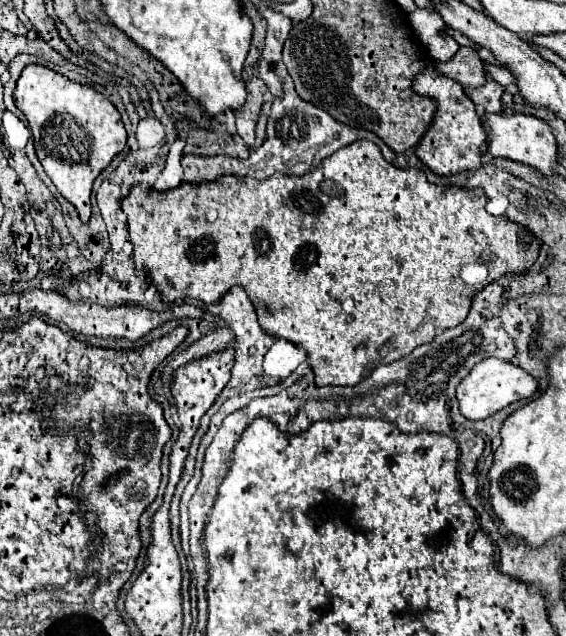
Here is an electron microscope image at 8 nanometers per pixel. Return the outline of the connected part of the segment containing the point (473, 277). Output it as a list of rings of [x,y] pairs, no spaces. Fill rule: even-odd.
[[[358,140],[352,142],[346,148],[340,148],[332,156],[320,162],[318,168],[314,168],[308,174],[302,176],[286,176],[286,174],[274,174],[266,180],[256,178],[238,178],[234,174],[224,174],[214,182],[184,182],[174,190],[156,192],[152,188],[140,188],[132,186],[130,194],[122,200],[122,210],[128,216],[128,232],[130,242],[134,244],[134,264],[136,268],[146,268],[148,276],[152,278],[152,284],[160,290],[160,296],[164,302],[174,302],[180,298],[198,298],[206,304],[218,302],[222,294],[234,284],[244,286],[248,296],[252,298],[258,314],[258,322],[268,334],[286,338],[308,352],[308,362],[314,370],[316,386],[354,386],[362,380],[362,376],[380,366],[390,364],[404,354],[408,354],[412,348],[432,342],[438,330],[454,328],[466,319],[470,310],[470,302],[474,294],[478,294],[492,280],[508,273],[521,274],[534,264],[540,252],[540,240],[530,234],[528,228],[522,224],[516,224],[508,220],[506,216],[492,216],[486,212],[486,194],[482,188],[458,188],[454,184],[442,186],[432,184],[426,180],[424,172],[418,168],[396,168],[390,162],[386,162],[380,154],[380,148],[374,142]],[[342,298],[354,300],[354,314],[348,314],[342,310]]]

